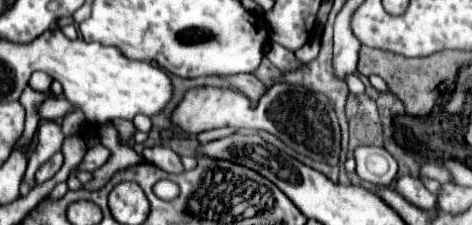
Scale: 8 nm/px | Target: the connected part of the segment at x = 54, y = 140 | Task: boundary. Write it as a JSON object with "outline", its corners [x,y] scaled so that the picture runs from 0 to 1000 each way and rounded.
{"outline":[[[97,538],[85,582],[81,582],[81,644],[76,644],[76,671],[68,680],[64,716],[59,716],[59,751],[51,769],[51,796],[47,813],[55,813],[64,840],[76,831],[76,804],[72,804],[72,769],[76,751],[102,707],[110,698],[119,671],[131,662],[131,627],[136,627],[136,600],[127,582],[127,556],[119,556],[114,538]]]}

